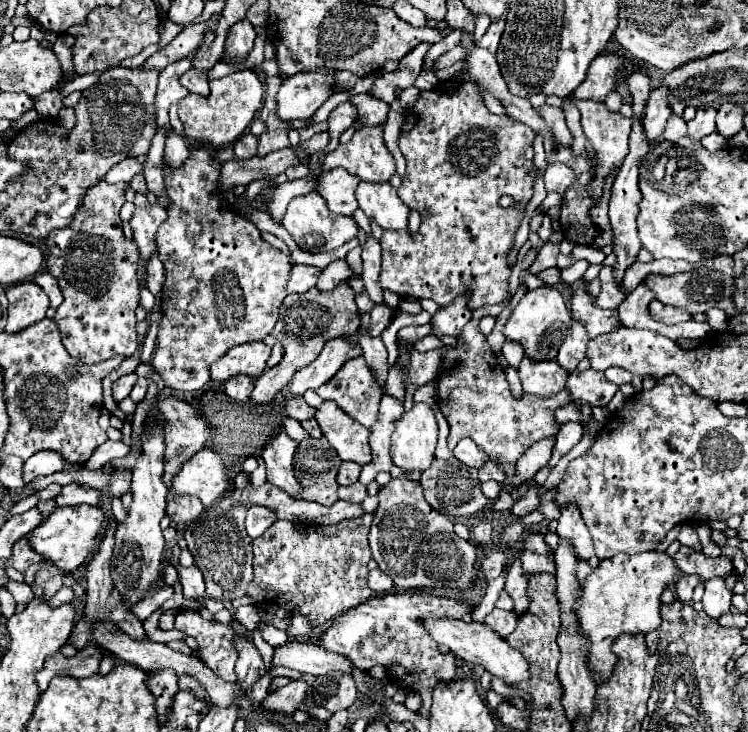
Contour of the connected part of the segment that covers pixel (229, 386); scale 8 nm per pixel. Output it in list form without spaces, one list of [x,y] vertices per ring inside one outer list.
[[[236,375],[234,379],[230,379],[226,383],[226,393],[230,399],[234,401],[248,401],[250,399],[250,391],[254,387],[254,377],[248,377],[248,375]]]

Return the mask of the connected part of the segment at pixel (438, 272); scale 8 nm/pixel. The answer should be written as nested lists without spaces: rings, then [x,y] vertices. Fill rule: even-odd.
[[[442,81],[438,83],[438,87],[430,89],[430,91],[422,91],[420,93],[420,99],[416,101],[416,105],[406,113],[406,121],[400,129],[400,151],[404,153],[406,157],[406,177],[402,179],[402,185],[398,187],[398,195],[400,199],[410,205],[412,209],[420,211],[422,215],[422,225],[420,225],[420,231],[416,233],[416,237],[410,237],[406,231],[384,231],[382,235],[382,271],[380,271],[380,285],[384,289],[390,289],[390,291],[396,291],[400,293],[402,297],[416,297],[416,299],[432,299],[436,301],[438,305],[450,305],[456,297],[460,295],[466,295],[468,297],[468,309],[480,309],[484,305],[494,305],[494,303],[502,303],[502,299],[506,299],[506,291],[508,291],[508,277],[510,277],[510,267],[506,263],[506,255],[508,251],[514,247],[514,235],[520,227],[520,221],[524,219],[526,215],[526,205],[528,201],[532,199],[532,183],[534,183],[534,177],[536,177],[536,171],[534,171],[534,165],[532,165],[532,141],[534,141],[534,131],[516,121],[516,119],[510,119],[506,115],[494,115],[486,109],[484,105],[484,99],[482,99],[482,93],[480,89],[476,89],[474,83],[470,81]],[[502,195],[510,195],[516,203],[510,205],[510,207],[502,207],[498,201]]]

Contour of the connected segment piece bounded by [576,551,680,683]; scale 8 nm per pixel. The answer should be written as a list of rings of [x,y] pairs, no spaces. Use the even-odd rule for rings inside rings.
[[[646,551],[638,555],[614,555],[614,559],[600,561],[600,565],[586,577],[584,595],[576,605],[580,629],[592,639],[590,671],[596,683],[610,677],[616,663],[612,653],[612,641],[622,633],[650,633],[660,625],[660,595],[668,587],[674,587],[674,579],[680,577],[674,557],[664,551]]]

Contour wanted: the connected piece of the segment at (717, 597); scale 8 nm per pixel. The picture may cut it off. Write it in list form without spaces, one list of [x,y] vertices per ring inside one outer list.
[[[724,577],[710,579],[710,583],[704,583],[706,593],[702,597],[702,605],[708,617],[718,619],[720,615],[728,613],[730,603],[732,603],[732,591],[726,587]]]

